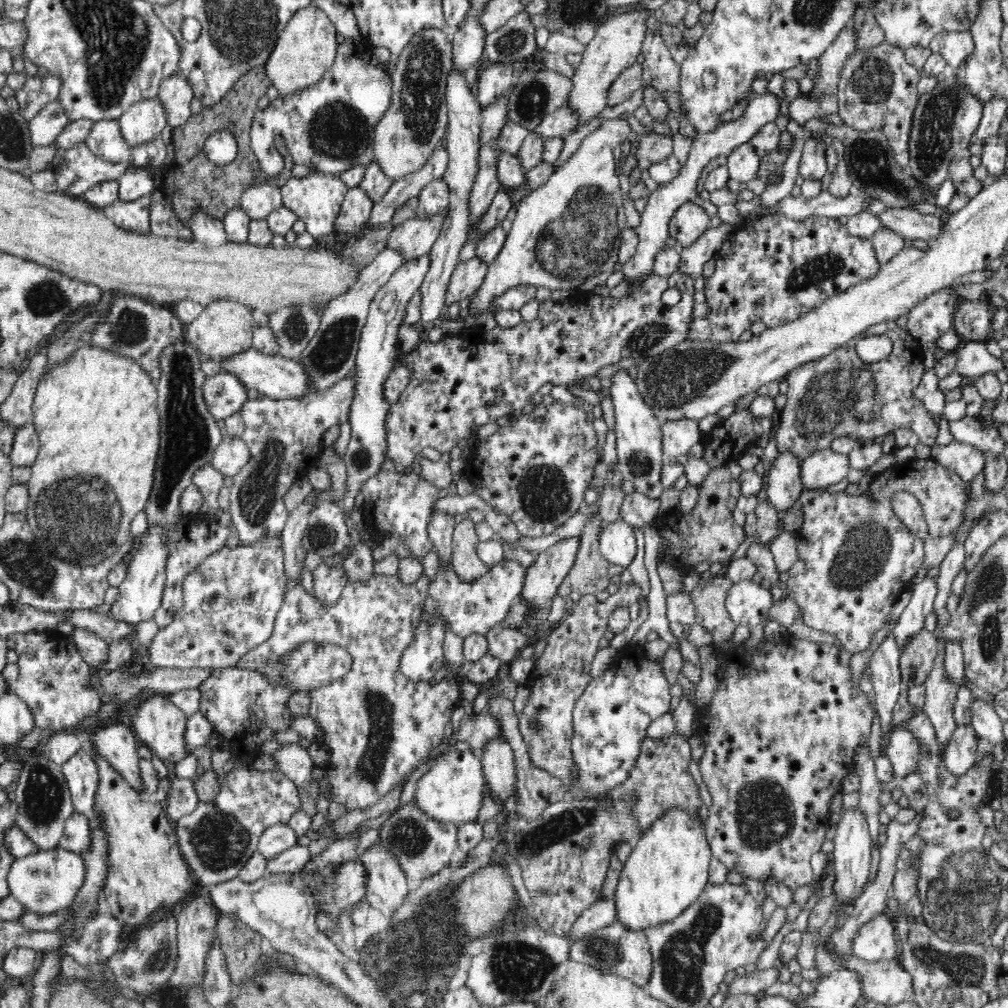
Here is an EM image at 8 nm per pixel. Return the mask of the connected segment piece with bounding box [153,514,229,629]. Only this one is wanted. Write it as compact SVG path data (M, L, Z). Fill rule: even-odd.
M188 515L182 516L174 525L168 528L166 580L160 606L155 610L153 619L160 629L168 627L173 622L173 616L183 606L182 582L196 570L209 555L220 551L226 546L229 531L221 526L213 517Z

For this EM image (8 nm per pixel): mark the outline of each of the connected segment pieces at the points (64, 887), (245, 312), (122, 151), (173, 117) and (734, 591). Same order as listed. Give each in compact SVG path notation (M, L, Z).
M58 846L51 851L38 851L15 858L7 874L8 894L22 903L25 912L40 916L64 911L74 900L74 894L84 882L84 861L79 854L68 852Z
M220 299L205 306L189 325L184 327L185 339L194 344L204 358L220 363L237 353L252 347L253 330L256 325L250 307L236 301Z
M119 120L95 122L84 142L101 160L118 164L131 163L131 147L121 134Z
M180 73L160 82L159 97L165 106L170 126L182 126L193 115L190 113L190 102L195 98L192 84Z
M744 579L728 588L724 606L734 625L750 629L770 620L772 594L762 585Z

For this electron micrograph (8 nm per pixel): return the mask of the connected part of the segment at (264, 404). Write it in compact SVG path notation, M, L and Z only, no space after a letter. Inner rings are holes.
M355 368L330 388L306 393L300 398L274 400L261 396L244 402L240 413L245 428L240 438L248 445L250 458L232 478L228 511L245 546L262 538L282 538L289 518L284 496L294 481L318 462L324 449L322 434L336 424L348 422L357 383L354 372Z

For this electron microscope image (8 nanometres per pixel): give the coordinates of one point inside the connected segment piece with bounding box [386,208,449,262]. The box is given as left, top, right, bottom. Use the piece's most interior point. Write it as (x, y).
(413, 238)

